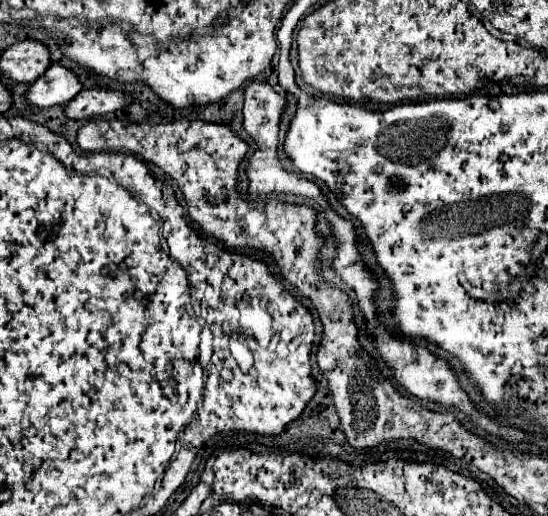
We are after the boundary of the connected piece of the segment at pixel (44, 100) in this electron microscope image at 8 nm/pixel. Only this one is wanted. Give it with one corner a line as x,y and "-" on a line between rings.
52,64
40,78
36,78
30,84
26,92
26,102
38,108
68,104
80,90
82,84
68,68
60,64

